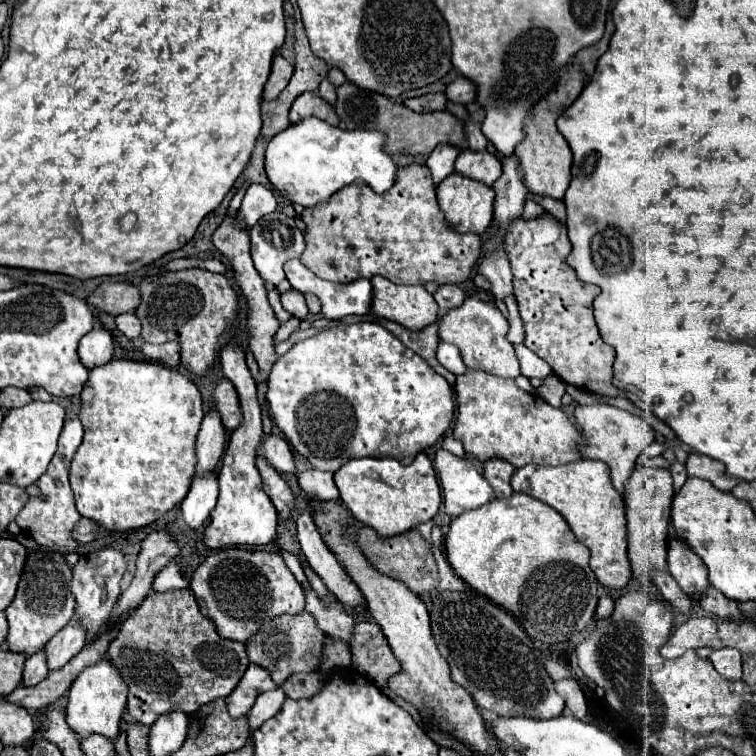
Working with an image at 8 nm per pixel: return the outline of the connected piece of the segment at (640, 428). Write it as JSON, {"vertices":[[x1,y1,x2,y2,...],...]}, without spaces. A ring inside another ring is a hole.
{"vertices":[[587,404,575,406,573,418,577,422,577,426,583,432,583,446,579,446,579,454,583,454,583,458,593,458,593,460,601,460,609,466,609,476,613,480,615,490,619,490,623,494,625,482,631,476,637,456,655,442,655,430,649,428,643,418,619,410,615,406,609,404]]}

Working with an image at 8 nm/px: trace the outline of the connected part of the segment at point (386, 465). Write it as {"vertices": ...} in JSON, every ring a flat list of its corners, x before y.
{"vertices":[[423,452,417,454,417,458,409,466,403,466,395,458,367,456,367,458,359,458,359,460,357,458,349,460,335,472,335,484,341,492,341,502,351,510,351,514,357,518,357,522,375,528,381,536,403,534,403,532,411,530,413,526,431,520,437,514,439,504,441,504,441,488,437,482,437,474,435,474,429,458]]}

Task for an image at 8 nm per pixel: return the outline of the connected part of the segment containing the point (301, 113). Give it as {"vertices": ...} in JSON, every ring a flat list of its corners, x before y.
{"vertices":[[313,92,301,94,293,102,291,112,289,112,291,122,299,122,301,118,307,118,307,116,315,116,315,118,331,124,331,126,339,126,339,118,337,118,333,106,323,102,323,98,319,98,319,94,313,94]]}

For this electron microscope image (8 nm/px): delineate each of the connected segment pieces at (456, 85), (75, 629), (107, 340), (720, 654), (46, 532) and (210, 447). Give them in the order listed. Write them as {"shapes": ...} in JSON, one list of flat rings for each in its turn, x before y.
{"shapes":[[[459,76,457,80,453,80,453,82,447,86,445,94,447,94,447,98,449,98,451,102,469,104,469,102,473,102,475,96,477,96,477,88,475,88,475,84,473,84,469,78]],[[73,618,59,634,55,634,45,644,45,656,49,670,63,668,73,656,79,654,79,650,87,644,87,636,83,632,83,626]],[[103,326,87,332,85,338,79,342,79,358,87,370,107,364,113,358,113,352,115,352,113,336]],[[723,648,723,650,713,650,709,654,709,662,715,666,715,670,729,680,739,680,741,678,741,652]],[[77,418,75,420,67,420,65,426,63,426,63,430,61,430,61,436,59,436,57,452,55,452,55,456,53,456,47,472,37,480,41,496,39,498,31,496,27,500,27,504,23,506,23,510,15,518,15,522,21,526,21,530,25,534,29,534,39,546,45,546,51,552,59,552,59,554,77,552,77,548,79,548,79,542,73,540,71,534,73,534,73,528,79,522,81,514,75,508,73,492,71,492,67,474,69,474,71,458,73,458,73,454,75,454,75,450,79,448,81,442,83,442,83,426,81,426,81,422]],[[211,408,197,436,197,472,213,470,225,450,225,426,221,422,221,414]]]}

